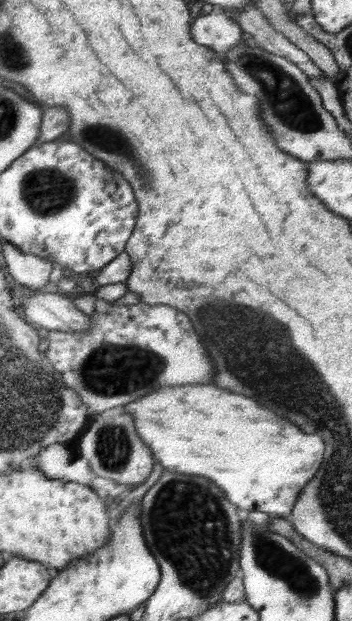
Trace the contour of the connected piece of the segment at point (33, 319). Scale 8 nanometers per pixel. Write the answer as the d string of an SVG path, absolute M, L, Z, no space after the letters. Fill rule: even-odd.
M36 292L22 297L22 313L26 321L48 330L82 332L90 328L90 317L78 310L74 297L56 293Z

